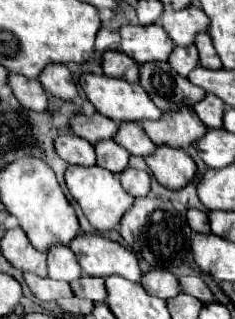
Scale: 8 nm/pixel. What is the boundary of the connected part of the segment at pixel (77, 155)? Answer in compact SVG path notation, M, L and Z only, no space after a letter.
M61 135L55 139L57 155L71 165L95 165L93 145L77 135Z

